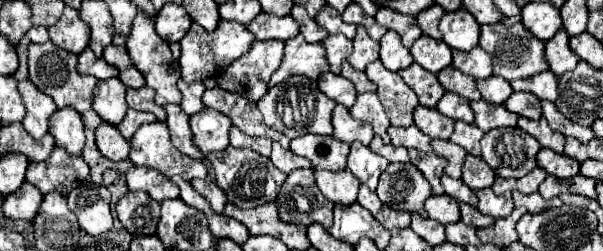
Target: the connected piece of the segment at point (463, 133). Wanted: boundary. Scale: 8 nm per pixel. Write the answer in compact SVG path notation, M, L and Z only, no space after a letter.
M456 122L454 134L450 136L450 140L458 146L462 146L468 154L480 156L480 138L484 136L484 132L476 126L476 124L464 124L464 122Z

